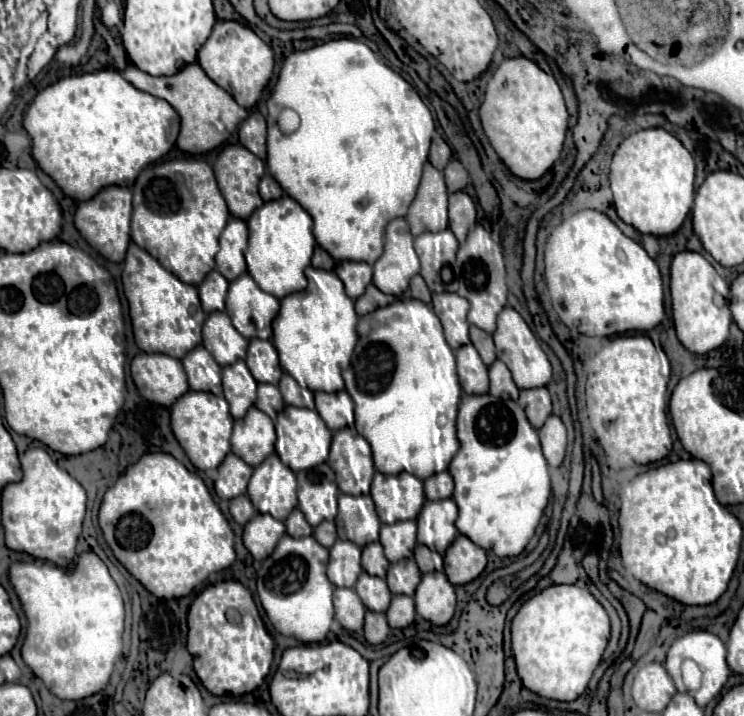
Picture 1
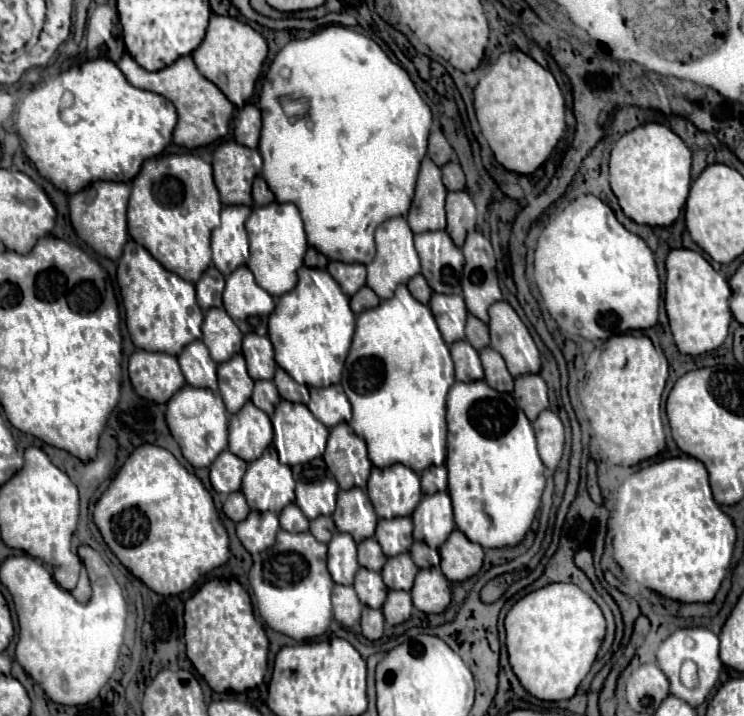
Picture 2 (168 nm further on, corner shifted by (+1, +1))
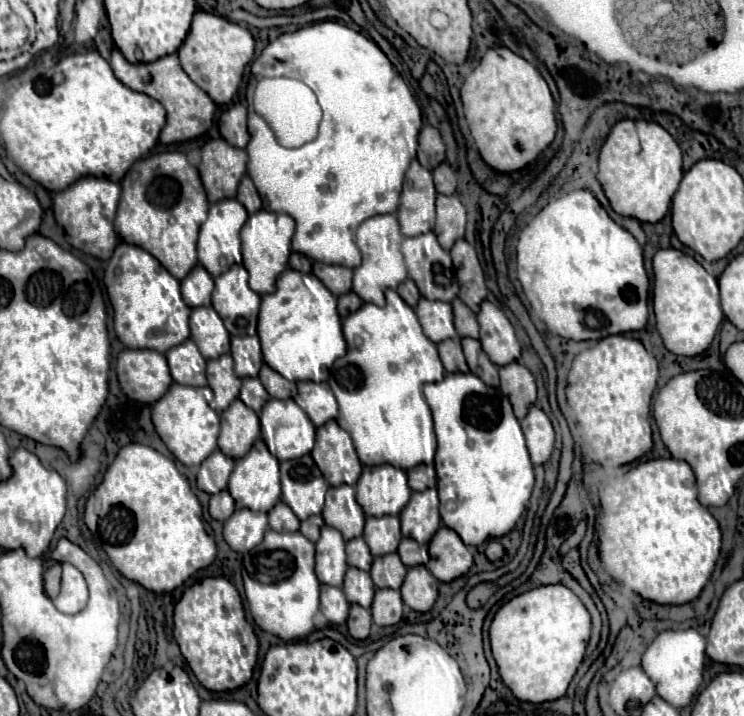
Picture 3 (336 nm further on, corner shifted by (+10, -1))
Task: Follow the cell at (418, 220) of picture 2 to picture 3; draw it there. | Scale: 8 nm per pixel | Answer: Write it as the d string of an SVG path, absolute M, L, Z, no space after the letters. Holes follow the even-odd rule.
M412 160L396 212L404 236L420 236L434 228L434 200L436 190L432 184L432 174L422 168L418 160Z

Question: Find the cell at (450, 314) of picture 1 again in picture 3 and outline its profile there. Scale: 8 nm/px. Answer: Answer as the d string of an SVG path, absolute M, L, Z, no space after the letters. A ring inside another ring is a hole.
M420 300L416 306L418 320L424 328L424 334L432 342L442 342L448 338L458 338L454 322L452 322L452 306L438 300Z

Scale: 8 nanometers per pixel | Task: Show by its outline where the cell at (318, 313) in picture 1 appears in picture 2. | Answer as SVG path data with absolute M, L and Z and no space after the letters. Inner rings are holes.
M303 266L299 272L297 286L283 294L277 300L277 306L273 314L269 316L269 340L273 342L273 348L277 350L277 364L291 374L291 378L299 384L307 386L333 386L341 380L341 370L351 346L351 338L355 332L355 314L349 308L349 296L345 296L339 288L339 284L333 280L333 276L327 270L319 268L307 268Z

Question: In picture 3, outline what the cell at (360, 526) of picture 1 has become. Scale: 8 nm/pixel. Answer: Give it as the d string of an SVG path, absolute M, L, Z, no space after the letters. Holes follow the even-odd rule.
M348 484L328 490L322 518L328 526L340 530L344 540L352 540L356 536L362 536L364 532L366 516L356 502L354 488Z

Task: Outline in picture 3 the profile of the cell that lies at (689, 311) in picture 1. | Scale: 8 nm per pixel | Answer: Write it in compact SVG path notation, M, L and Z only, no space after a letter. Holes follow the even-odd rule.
M666 248L654 254L654 314L656 328L664 340L664 346L680 356L696 356L704 352L724 320L720 306L718 282L710 276L690 254Z

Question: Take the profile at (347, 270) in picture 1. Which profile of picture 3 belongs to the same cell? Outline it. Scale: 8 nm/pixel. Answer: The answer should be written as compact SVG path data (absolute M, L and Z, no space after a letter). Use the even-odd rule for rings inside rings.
M314 262L312 264L312 274L322 280L322 284L334 294L346 294L352 290L352 270L344 268L344 266L330 266L330 264L320 264Z

